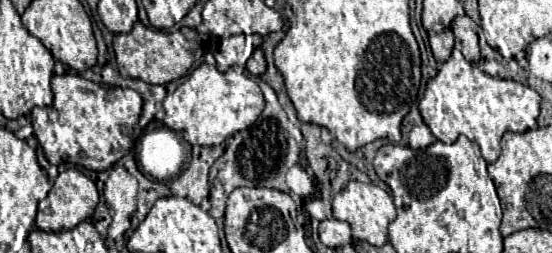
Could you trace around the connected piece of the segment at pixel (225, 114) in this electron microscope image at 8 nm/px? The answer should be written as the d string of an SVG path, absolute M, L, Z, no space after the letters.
M200 64L192 70L182 84L164 98L166 118L164 124L182 132L184 140L198 146L218 146L228 136L246 130L256 122L264 110L264 96L258 84L244 72L220 72L214 66Z

